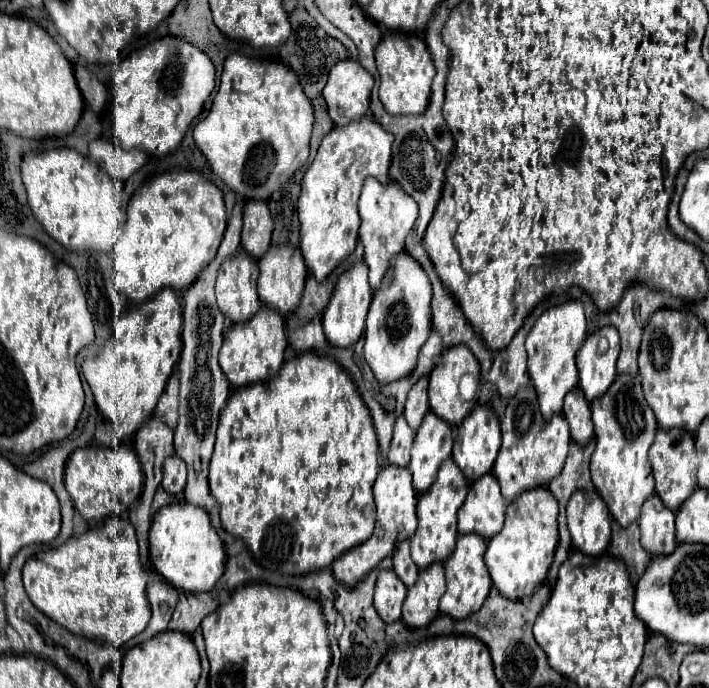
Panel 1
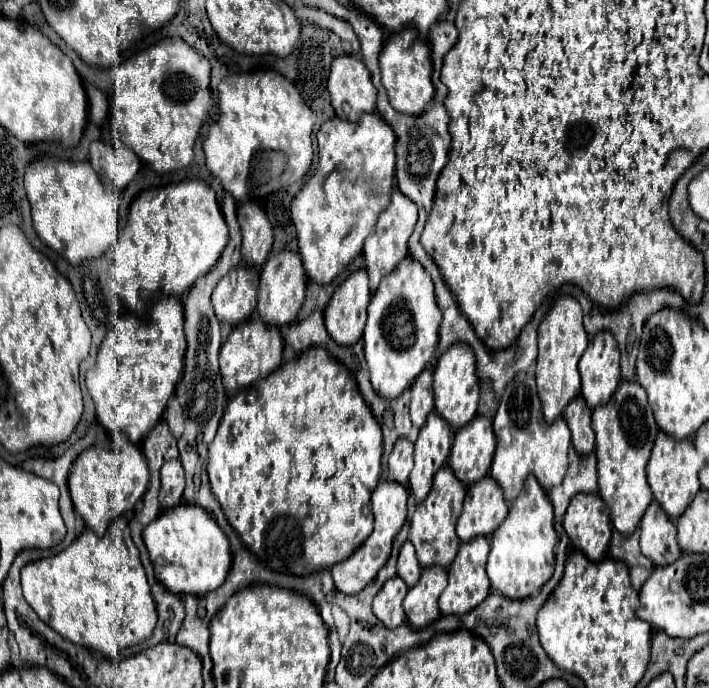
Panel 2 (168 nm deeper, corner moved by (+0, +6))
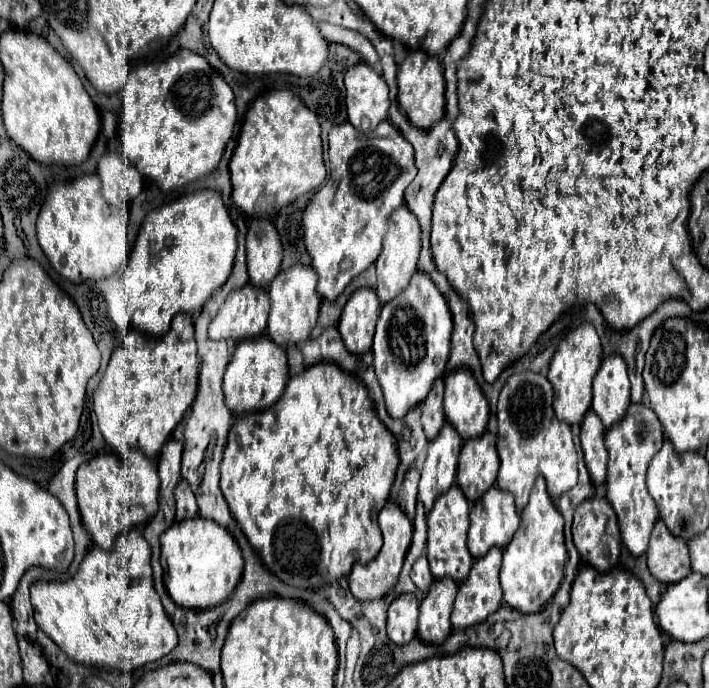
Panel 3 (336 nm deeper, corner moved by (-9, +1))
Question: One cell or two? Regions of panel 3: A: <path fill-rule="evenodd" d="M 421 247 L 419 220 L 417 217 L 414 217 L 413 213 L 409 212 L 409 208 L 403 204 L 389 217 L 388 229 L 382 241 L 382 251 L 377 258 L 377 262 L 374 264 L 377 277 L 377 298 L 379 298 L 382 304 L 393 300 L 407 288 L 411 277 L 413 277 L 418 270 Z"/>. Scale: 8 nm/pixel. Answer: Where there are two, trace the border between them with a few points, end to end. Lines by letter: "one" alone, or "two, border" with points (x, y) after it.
A: one

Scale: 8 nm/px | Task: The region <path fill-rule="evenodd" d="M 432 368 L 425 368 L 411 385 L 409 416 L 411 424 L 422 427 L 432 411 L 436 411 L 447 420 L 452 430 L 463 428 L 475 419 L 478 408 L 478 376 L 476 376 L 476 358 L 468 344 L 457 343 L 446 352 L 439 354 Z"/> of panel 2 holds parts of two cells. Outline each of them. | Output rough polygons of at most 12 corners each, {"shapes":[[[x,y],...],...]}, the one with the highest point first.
{"shapes":[[[468,344],[439,354],[435,411],[452,430],[475,419],[476,358]],[[433,367],[411,385],[411,424],[422,427],[435,411]]]}

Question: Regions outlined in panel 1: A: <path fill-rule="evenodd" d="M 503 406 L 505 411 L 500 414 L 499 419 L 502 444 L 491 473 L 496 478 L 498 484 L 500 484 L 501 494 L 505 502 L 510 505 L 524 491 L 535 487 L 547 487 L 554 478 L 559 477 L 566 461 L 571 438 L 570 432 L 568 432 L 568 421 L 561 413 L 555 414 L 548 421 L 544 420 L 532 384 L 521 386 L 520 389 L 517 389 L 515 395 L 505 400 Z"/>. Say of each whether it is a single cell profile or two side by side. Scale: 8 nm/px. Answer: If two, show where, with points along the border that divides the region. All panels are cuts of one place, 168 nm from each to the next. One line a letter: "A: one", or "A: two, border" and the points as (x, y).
A: one

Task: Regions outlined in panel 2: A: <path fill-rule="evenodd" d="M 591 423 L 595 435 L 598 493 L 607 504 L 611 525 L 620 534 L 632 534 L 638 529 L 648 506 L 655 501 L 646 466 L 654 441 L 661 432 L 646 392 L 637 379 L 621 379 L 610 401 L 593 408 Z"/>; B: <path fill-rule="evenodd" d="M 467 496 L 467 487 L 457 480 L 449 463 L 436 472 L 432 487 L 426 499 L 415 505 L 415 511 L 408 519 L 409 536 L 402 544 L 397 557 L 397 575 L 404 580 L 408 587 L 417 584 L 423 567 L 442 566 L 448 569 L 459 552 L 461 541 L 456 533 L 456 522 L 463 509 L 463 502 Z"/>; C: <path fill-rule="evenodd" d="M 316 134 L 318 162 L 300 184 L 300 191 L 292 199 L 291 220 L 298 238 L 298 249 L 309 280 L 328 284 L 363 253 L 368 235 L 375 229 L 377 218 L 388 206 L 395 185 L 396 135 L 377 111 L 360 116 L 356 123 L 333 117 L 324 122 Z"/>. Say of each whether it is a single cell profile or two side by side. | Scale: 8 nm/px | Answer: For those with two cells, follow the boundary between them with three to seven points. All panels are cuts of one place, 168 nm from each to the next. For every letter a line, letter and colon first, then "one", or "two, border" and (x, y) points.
A: one
B: two, border (407, 541), (413, 546), (418, 563), (422, 567)
C: one

